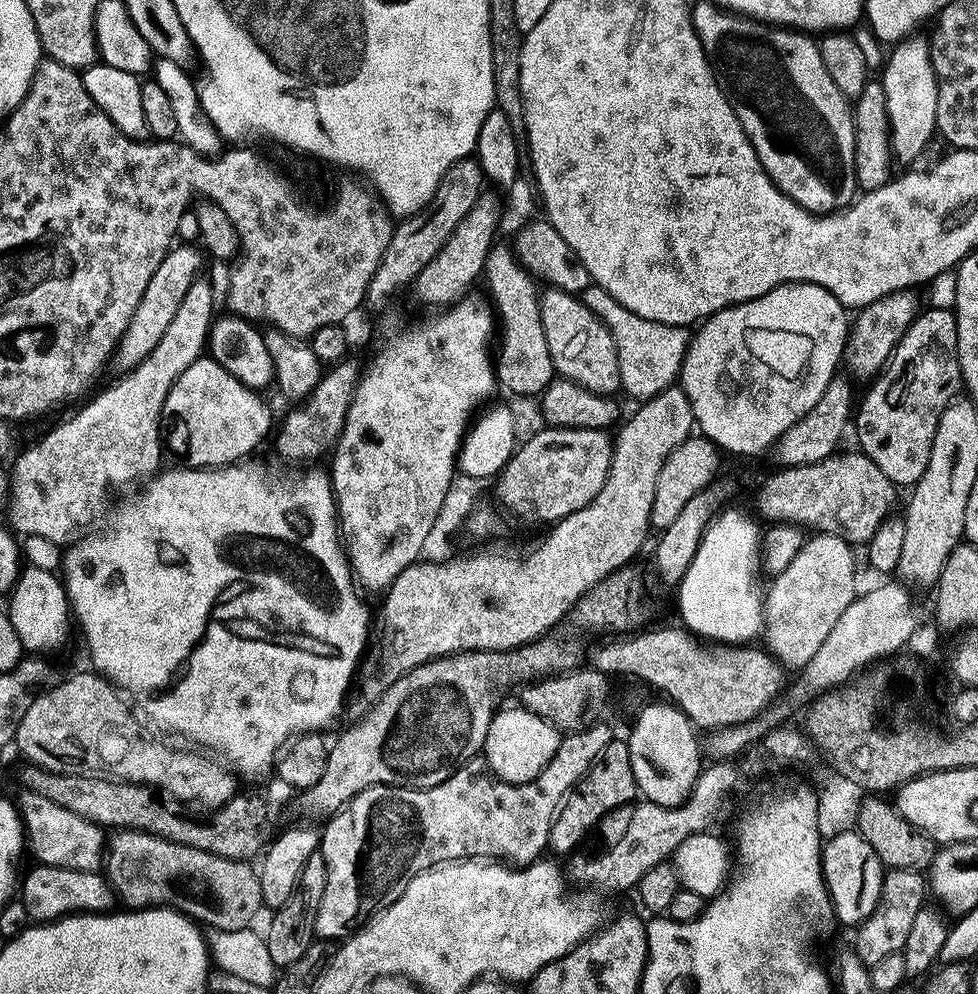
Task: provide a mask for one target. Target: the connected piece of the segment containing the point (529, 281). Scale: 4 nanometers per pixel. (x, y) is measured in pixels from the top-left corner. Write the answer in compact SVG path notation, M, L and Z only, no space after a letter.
M493 247L486 267L486 281L492 291L491 303L498 313L504 341L500 344L500 356L495 361L496 378L501 389L512 396L540 398L557 379L556 367L550 358L550 345L546 343L546 330L542 326L540 296L536 292L537 281L521 267L511 247Z

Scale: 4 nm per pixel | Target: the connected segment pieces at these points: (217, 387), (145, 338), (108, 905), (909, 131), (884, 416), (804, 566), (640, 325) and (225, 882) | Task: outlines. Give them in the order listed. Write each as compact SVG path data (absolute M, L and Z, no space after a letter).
M201 358L178 378L170 390L167 415L177 416L188 431L188 460L194 468L211 470L239 464L268 436L272 412L259 400L253 389L230 375L223 364Z
M176 246L169 251L162 266L158 266L158 274L154 274L154 278L150 278L150 286L146 286L146 294L116 350L114 368L116 364L120 374L133 372L146 357L154 354L154 350L158 346L158 342L162 342L166 330L170 330L170 322L174 322L174 314L178 314L186 294L190 294L190 286L196 283L201 275L200 267L204 264L203 259L205 260L205 257L199 247Z
M36 866L36 869L29 876L27 873L22 880L22 902L28 911L29 921L41 925L77 914L111 913L117 907L115 904L118 896L113 885L109 881L107 884L102 877L103 875L94 872Z
M913 34L907 40L895 45L888 69L884 72L882 83L888 107L888 126L890 129L890 148L902 163L916 160L928 148L932 135L938 129L938 82L932 65L932 46L920 34Z
M946 308L927 309L903 336L887 368L871 383L861 404L859 401L854 416L859 451L870 457L892 484L915 486L926 474L942 414L962 392L957 346L955 313Z
M816 534L805 543L788 569L775 577L776 585L766 596L763 635L766 640L768 636L767 651L785 669L803 670L821 650L842 614L857 600L855 578L858 562L852 552L855 552L853 545L842 537Z
M595 284L583 293L582 299L587 308L607 325L615 340L624 394L643 404L675 385L683 373L685 355L691 344L692 336L687 329L642 319L633 311L626 310L608 291Z
M120 830L113 836L116 837L113 840L111 837L110 840L110 868L112 864L113 870L116 871L117 880L114 880L114 888L121 897L132 895L133 909L166 908L171 902L191 919L201 925L209 924L209 929L217 932L251 929L256 924L256 915L265 911L260 873L251 863L218 858L214 854L206 854L206 850L171 844L168 840L151 836L148 832Z

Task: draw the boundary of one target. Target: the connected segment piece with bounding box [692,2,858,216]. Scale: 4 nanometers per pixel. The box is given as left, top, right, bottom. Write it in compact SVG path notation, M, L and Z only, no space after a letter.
M714 2L708 4L696 4L692 9L692 21L696 27L696 33L700 35L702 46L706 50L706 58L716 75L716 81L720 89L724 91L724 97L730 102L734 114L738 114L738 122L742 122L742 130L750 138L762 166L769 178L786 194L795 204L802 206L807 212L817 216L827 216L833 212L841 211L853 203L858 196L856 183L856 117L853 105L838 90L834 78L830 78L830 70L822 62L819 43L811 35L795 31L791 28L778 28L771 24L763 24L760 20L752 20L748 16L739 16L737 12L729 12L719 8Z

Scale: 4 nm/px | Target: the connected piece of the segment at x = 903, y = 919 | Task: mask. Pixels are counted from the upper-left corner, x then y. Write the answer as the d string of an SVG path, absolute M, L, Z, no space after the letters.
M891 869L884 877L882 898L878 902L878 910L866 923L860 925L855 933L854 951L863 964L875 966L891 955L903 953L906 941L910 938L910 930L914 930L914 922L918 922L918 914L925 911L924 899L929 899L930 884L925 873L914 870Z

